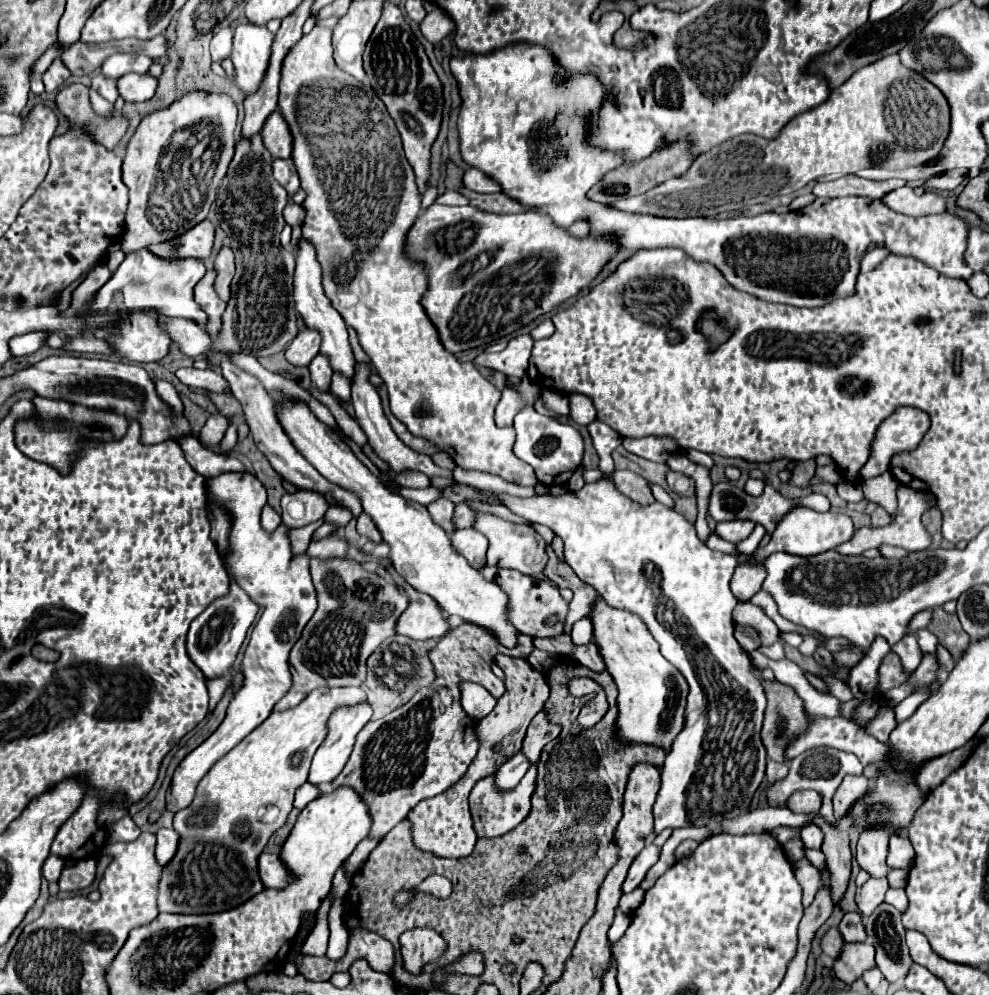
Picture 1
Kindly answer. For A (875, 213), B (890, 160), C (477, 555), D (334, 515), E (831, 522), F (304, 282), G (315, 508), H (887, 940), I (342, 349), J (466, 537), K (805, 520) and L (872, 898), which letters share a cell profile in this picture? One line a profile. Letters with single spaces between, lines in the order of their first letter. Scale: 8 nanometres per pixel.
A
B
C J
D
E K
F I
G
H
L

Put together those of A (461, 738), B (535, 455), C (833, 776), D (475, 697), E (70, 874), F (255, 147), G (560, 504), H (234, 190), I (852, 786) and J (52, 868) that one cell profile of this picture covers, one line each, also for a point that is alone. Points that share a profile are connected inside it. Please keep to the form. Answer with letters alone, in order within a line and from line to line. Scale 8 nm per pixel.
A
B
C
D
E
F H
G
I
J

